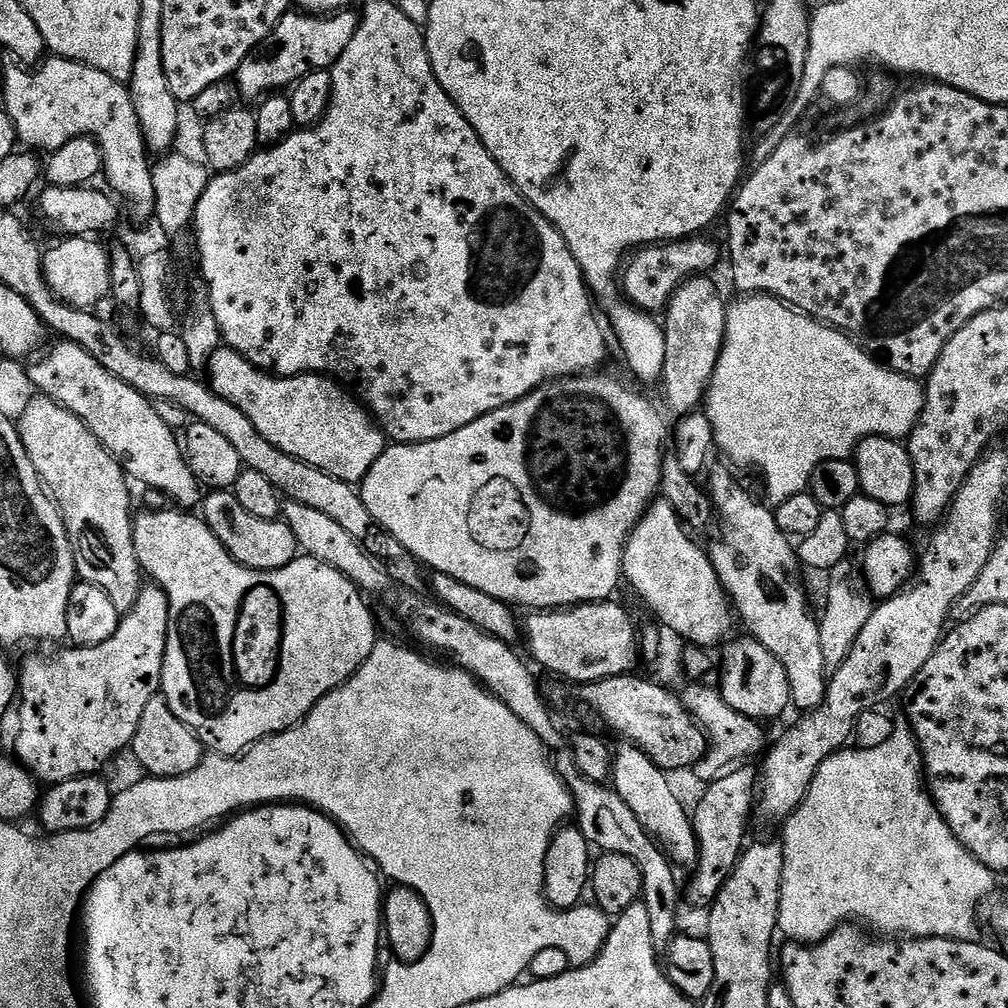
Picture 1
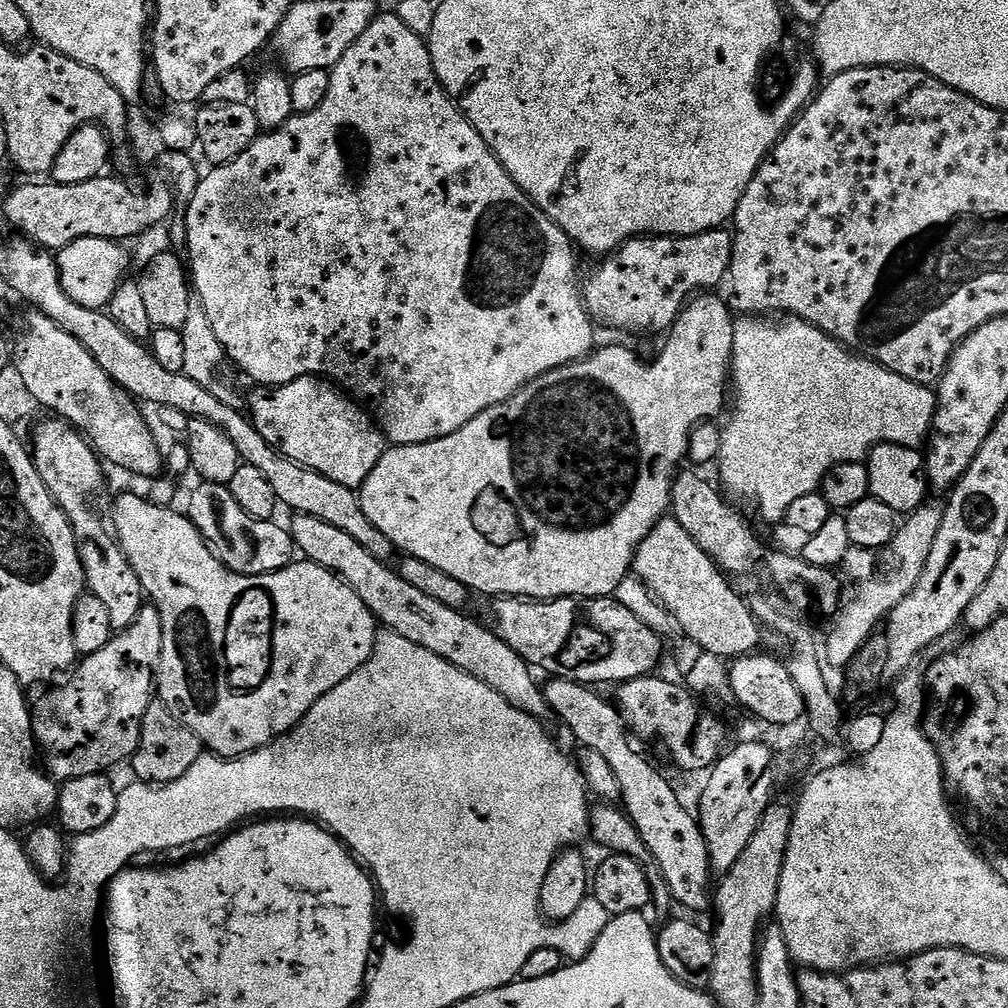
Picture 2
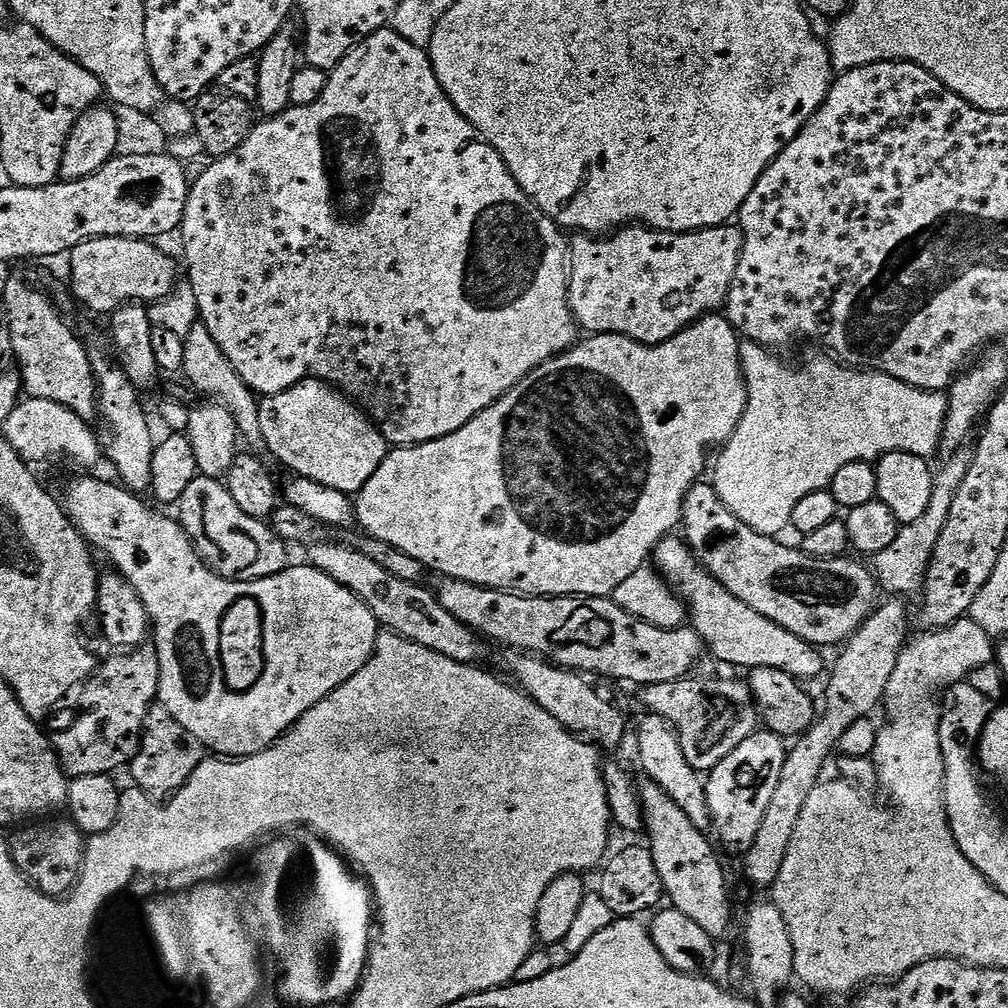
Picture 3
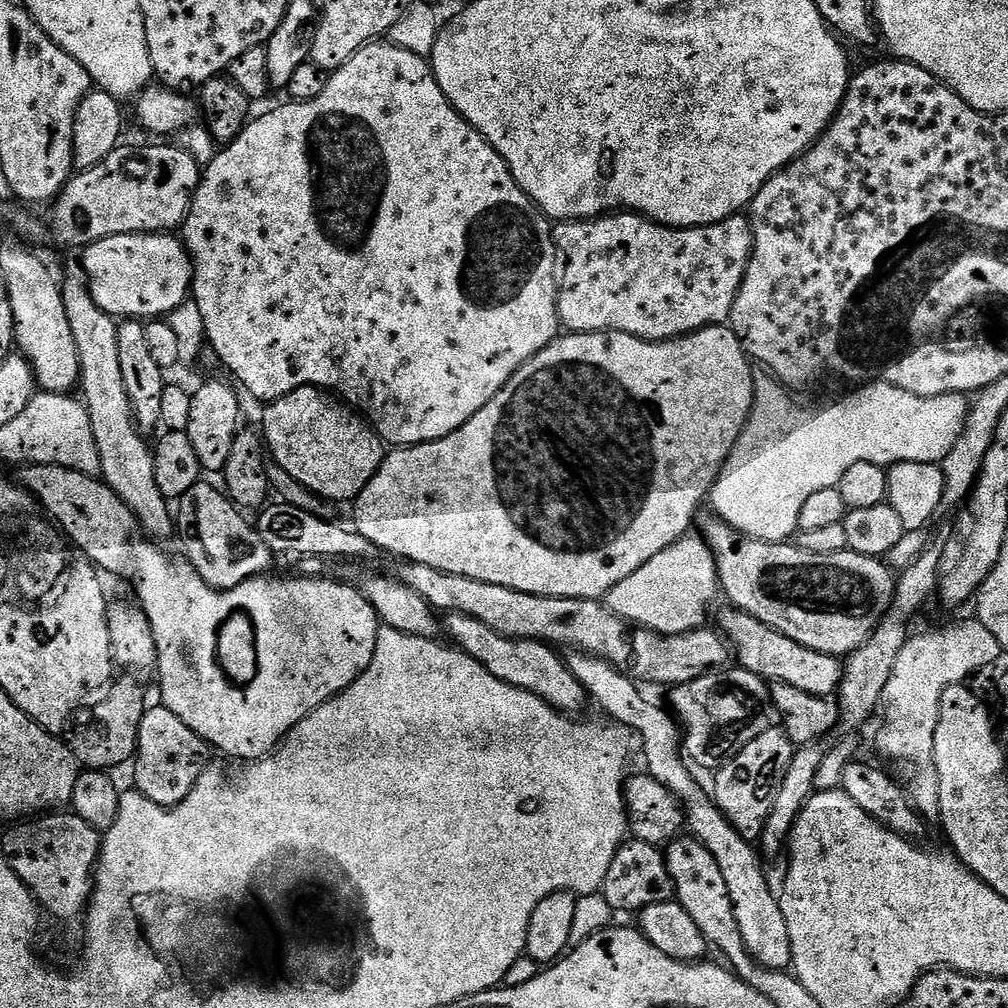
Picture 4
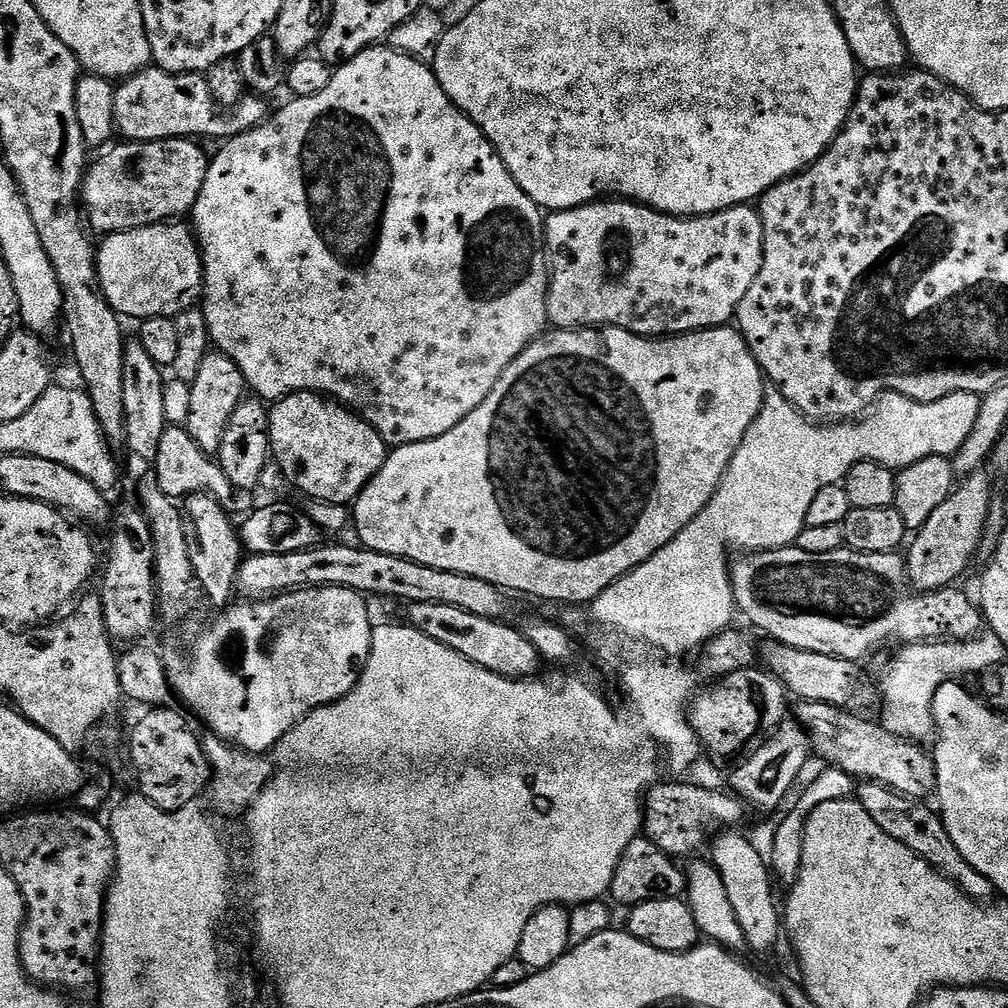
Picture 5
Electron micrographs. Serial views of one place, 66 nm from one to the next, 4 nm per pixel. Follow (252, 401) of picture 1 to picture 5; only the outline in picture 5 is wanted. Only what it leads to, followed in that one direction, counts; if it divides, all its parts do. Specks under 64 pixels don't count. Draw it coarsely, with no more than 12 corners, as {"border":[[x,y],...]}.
{"border":[[315,392],[271,405],[272,456],[310,500],[348,506],[389,445]]}

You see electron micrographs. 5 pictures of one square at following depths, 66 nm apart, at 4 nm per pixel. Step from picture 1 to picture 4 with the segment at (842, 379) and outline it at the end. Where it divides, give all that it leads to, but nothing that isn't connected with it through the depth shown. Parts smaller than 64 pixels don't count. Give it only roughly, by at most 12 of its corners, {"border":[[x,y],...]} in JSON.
{"border":[[755,377],[712,488],[743,536],[795,537],[854,462],[940,464],[959,392],[879,382],[807,408]]}

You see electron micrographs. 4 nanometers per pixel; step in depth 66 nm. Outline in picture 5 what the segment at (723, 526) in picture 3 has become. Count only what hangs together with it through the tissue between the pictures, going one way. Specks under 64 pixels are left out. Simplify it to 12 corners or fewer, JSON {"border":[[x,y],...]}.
{"border":[[789,546],[730,564],[777,644],[860,662],[970,640],[973,597],[914,591],[905,557]]}

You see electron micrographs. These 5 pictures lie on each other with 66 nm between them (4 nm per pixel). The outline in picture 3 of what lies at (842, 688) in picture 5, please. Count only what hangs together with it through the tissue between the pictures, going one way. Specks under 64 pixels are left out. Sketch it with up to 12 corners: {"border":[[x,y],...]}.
{"border":[[679,535],[654,567],[684,601],[690,627],[722,663],[825,671],[790,634],[709,574]]}

